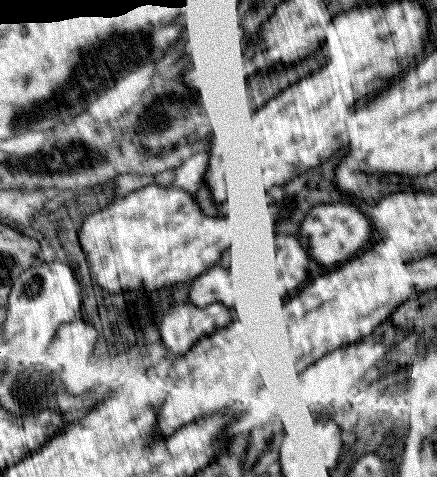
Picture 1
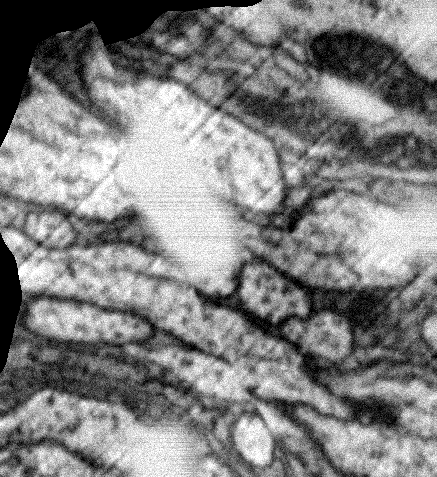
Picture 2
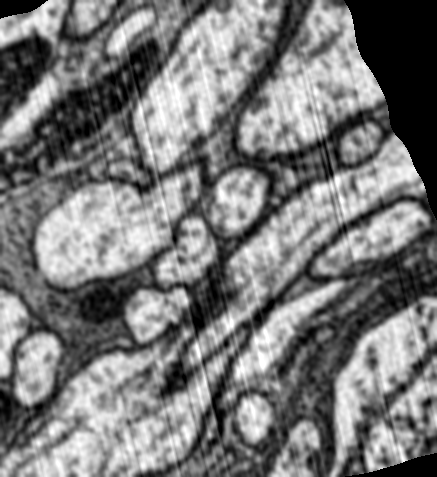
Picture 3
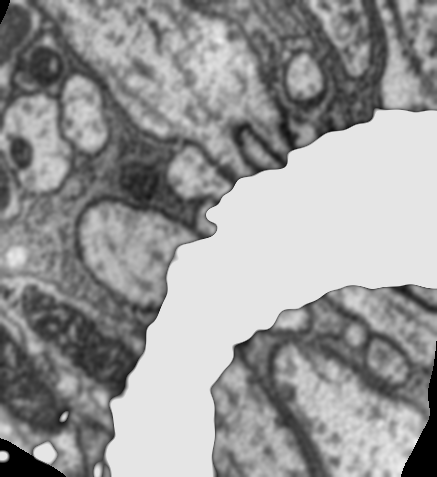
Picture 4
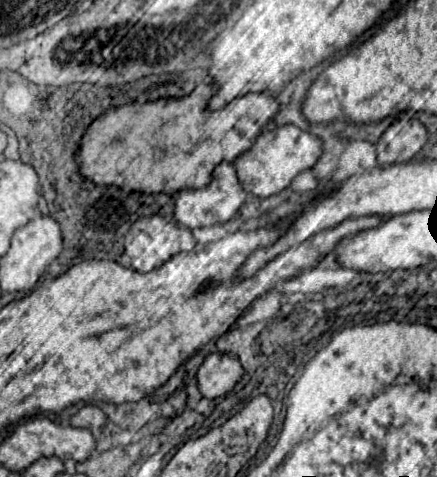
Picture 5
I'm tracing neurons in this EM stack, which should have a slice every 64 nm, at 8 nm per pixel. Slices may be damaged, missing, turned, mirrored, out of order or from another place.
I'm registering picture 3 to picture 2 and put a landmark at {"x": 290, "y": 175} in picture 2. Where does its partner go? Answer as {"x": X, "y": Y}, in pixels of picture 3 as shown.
{"x": 122, "y": 154}

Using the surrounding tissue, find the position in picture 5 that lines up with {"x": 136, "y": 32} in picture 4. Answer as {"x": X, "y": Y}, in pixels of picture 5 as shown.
{"x": 44, "y": 354}

